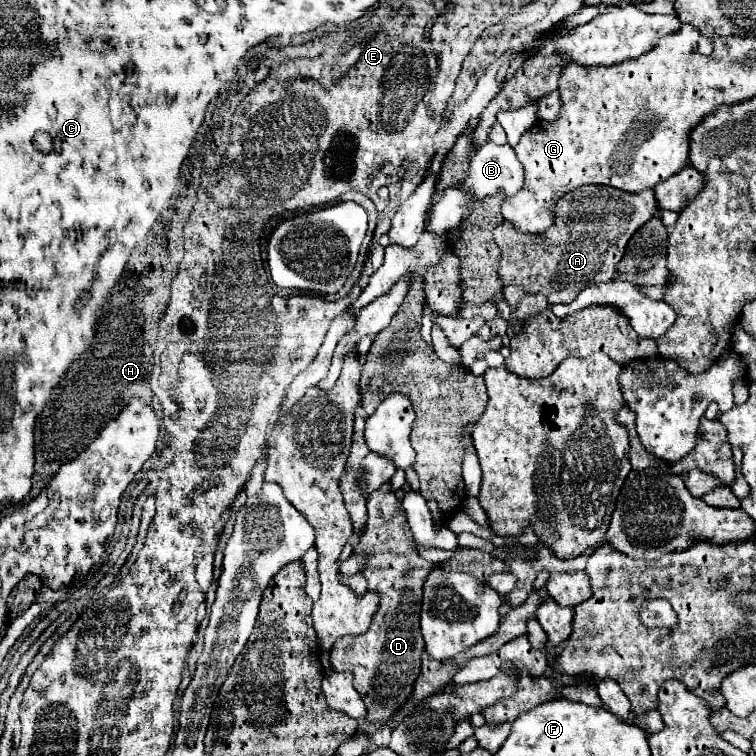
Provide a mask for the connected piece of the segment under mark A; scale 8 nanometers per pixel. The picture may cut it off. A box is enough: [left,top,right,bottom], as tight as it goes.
[493,185,657,309]

